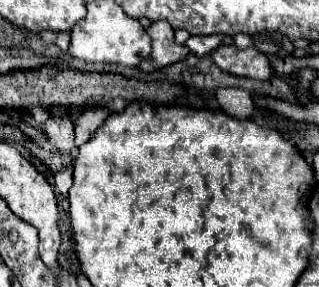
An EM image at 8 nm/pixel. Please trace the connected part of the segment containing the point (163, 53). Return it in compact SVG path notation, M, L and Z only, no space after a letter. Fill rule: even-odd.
M156 21L152 23L146 33L152 39L152 53L148 61L140 63L142 71L156 71L166 65L172 65L180 59L184 59L190 51L184 45L176 45L174 41L174 29L166 21Z

